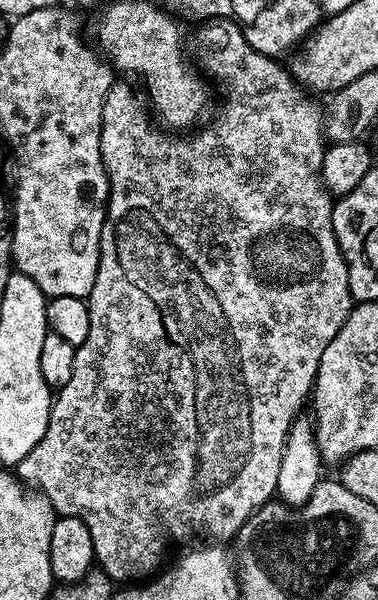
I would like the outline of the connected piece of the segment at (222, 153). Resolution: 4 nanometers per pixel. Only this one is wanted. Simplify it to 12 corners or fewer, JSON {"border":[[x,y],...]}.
{"border":[[238,21],[112,81],[89,336],[18,477],[115,584],[276,497],[353,305]]}

